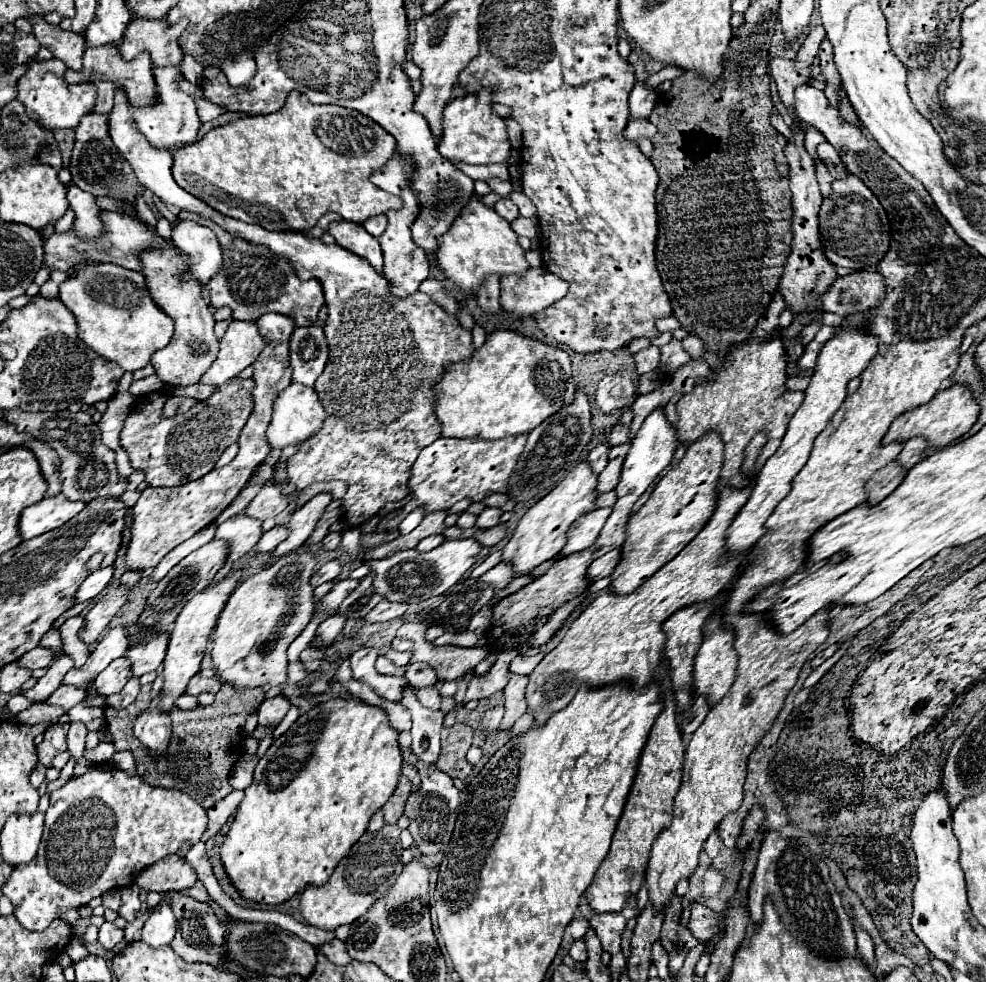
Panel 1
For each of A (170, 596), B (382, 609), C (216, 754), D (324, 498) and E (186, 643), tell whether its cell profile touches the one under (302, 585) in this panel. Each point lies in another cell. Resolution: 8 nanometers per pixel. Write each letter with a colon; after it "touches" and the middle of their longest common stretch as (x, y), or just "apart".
A: apart
B: apart
C: touches (240, 691)
D: touches (288, 552)
E: touches (221, 612)

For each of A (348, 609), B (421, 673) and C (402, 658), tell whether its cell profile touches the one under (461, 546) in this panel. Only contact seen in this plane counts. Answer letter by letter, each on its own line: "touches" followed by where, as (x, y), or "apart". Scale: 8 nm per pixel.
A: touches (373, 585)
B: apart
C: apart

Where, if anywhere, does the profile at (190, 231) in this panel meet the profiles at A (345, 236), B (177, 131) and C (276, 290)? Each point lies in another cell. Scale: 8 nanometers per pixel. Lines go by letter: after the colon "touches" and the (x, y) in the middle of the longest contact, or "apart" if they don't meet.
A: apart
B: apart
C: touches (217, 240)

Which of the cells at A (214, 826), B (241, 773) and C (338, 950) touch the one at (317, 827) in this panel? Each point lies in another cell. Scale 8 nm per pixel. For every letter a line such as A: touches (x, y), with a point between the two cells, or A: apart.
A: touches (239, 805)
B: touches (253, 772)
C: apart

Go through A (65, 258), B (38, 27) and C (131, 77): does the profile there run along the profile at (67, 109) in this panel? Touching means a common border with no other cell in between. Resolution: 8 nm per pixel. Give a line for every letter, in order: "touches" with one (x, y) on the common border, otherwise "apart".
A: apart
B: touches (61, 60)
C: touches (75, 83)

